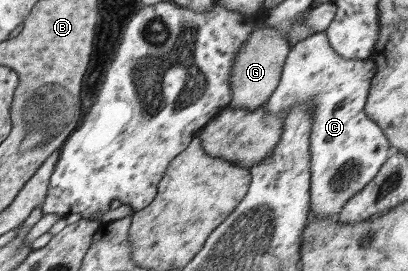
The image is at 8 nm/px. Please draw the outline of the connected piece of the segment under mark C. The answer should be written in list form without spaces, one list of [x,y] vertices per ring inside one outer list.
[[[316,32],[297,42],[290,48],[279,85],[265,102],[267,112],[287,112],[303,102],[313,106],[313,129],[309,137],[311,150],[310,175],[310,206],[311,213],[321,216],[322,219],[339,221],[341,211],[353,195],[361,192],[381,171],[381,166],[388,158],[390,143],[380,127],[365,113],[367,95],[371,81],[375,77],[375,63],[371,57],[367,59],[343,59],[335,53],[325,32]]]

